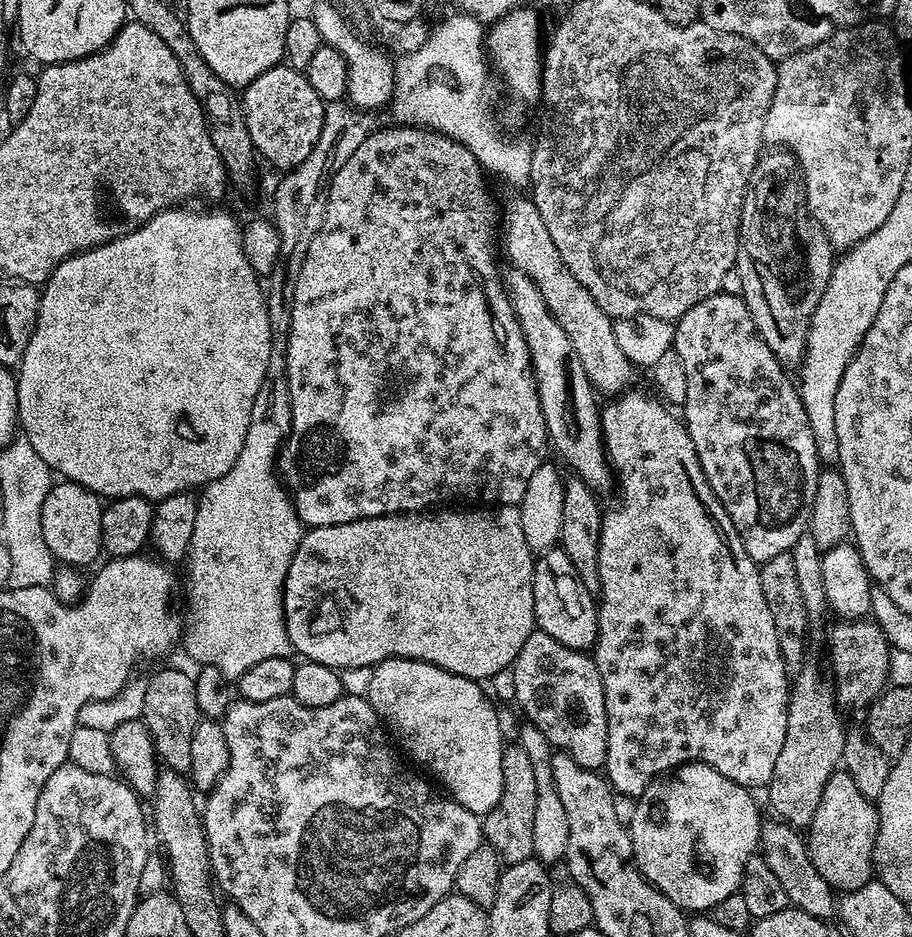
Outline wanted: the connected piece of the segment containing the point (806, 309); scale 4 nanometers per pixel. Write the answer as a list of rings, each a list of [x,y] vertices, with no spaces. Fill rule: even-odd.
[[[768,150],[757,159],[748,179],[746,194],[740,211],[738,250],[734,268],[742,278],[740,295],[750,310],[750,318],[766,346],[783,364],[792,370],[799,365],[804,355],[804,341],[808,339],[808,322],[826,286],[830,282],[834,249],[824,233],[810,219],[804,202],[804,182],[800,165],[787,150]]]

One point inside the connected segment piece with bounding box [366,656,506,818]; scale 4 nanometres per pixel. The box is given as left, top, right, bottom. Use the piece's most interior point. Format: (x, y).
(446, 723)

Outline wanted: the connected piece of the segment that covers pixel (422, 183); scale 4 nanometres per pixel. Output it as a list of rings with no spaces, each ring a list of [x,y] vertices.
[[[391,126],[392,128],[380,128],[372,132],[368,137],[357,143],[354,154],[346,158],[333,171],[328,184],[328,201],[326,202],[326,214],[322,218],[322,227],[318,234],[314,234],[314,242],[310,242],[310,250],[306,250],[306,262],[302,262],[302,274],[298,274],[298,286],[294,286],[294,306],[290,314],[290,330],[288,331],[288,345],[286,346],[286,378],[288,379],[288,393],[290,394],[290,410],[292,421],[288,436],[280,446],[276,458],[276,470],[281,484],[292,498],[292,505],[296,507],[296,516],[301,525],[308,528],[321,528],[322,526],[334,526],[345,524],[355,520],[365,520],[371,516],[394,516],[401,512],[422,512],[433,506],[440,506],[443,500],[465,500],[468,506],[499,506],[502,504],[515,504],[522,502],[526,494],[526,482],[530,482],[534,470],[538,470],[540,464],[545,463],[544,451],[549,451],[550,441],[548,431],[542,418],[542,406],[538,402],[536,379],[532,376],[530,367],[530,354],[526,346],[524,335],[512,304],[508,300],[508,294],[504,290],[501,269],[496,269],[496,252],[498,256],[498,200],[492,197],[488,184],[480,180],[486,176],[475,154],[466,146],[462,146],[456,140],[435,132],[431,128],[423,126]]]

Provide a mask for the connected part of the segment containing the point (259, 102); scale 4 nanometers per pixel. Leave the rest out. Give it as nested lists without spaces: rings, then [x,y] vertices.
[[[281,62],[276,67],[258,74],[254,82],[243,89],[242,103],[246,114],[246,130],[250,130],[250,142],[254,142],[257,157],[269,160],[280,170],[297,168],[314,150],[324,129],[326,101],[314,94],[307,75],[301,69],[289,68]]]

